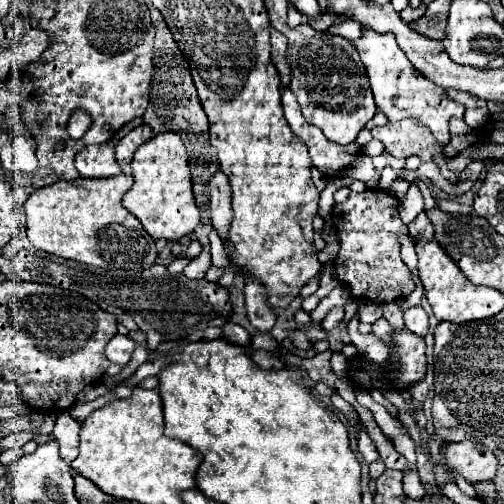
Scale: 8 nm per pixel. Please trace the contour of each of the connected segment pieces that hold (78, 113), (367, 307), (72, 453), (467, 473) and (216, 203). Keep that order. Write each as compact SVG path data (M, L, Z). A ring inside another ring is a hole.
M78 108L72 112L72 116L68 120L68 134L70 134L70 138L78 140L88 132L90 126L92 126L92 116L86 110Z
M364 302L358 306L358 314L360 314L360 322L374 324L382 316L382 306L378 302Z
M68 410L57 414L57 420L53 433L57 433L60 442L60 458L70 464L78 456L78 436L80 436L82 424L70 418Z
M448 442L444 448L440 448L440 456L470 484L496 478L498 460L492 450L478 442Z
M218 170L210 176L206 182L206 194L210 200L210 218L216 226L220 238L224 240L224 234L228 234L228 222L232 220L232 190L228 184L228 178Z

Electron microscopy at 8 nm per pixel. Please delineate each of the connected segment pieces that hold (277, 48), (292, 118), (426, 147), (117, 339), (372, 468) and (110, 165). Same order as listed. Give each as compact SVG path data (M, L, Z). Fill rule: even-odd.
M270 28L270 44L272 44L272 62L282 78L282 86L290 84L290 66L286 62L286 38L276 28Z
M290 88L282 90L282 106L284 106L284 116L292 128L292 132L302 138L302 142L308 146L312 164L324 174L324 176L334 176L340 170L344 170L346 166L352 166L356 156L360 154L360 146L358 144L346 144L340 146L336 142L330 142L320 128L310 126L302 112L300 106L296 102L296 96L292 94Z
M400 120L400 122L388 122L382 128L374 128L372 136L378 138L384 146L386 152L390 152L396 158L408 158L408 156L420 156L422 160L432 160L436 164L444 164L442 160L442 144L432 136L432 132L424 126L416 126L414 120Z
M116 334L114 338L110 338L110 342L106 346L106 356L112 364L124 366L124 364L130 362L130 356L132 356L134 348L136 348L136 342L130 336Z
M381 458L376 460L376 462L373 462L369 464L369 491L372 492L372 494L376 494L376 480L386 470L386 466Z
M108 144L86 146L80 150L80 154L76 154L76 170L82 178L108 178L122 172L116 164L114 148Z

